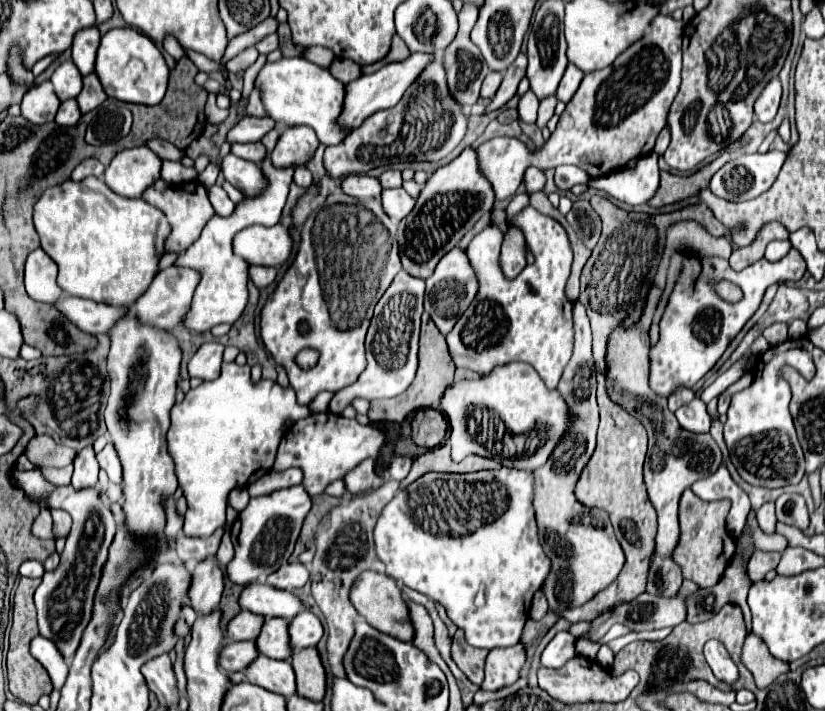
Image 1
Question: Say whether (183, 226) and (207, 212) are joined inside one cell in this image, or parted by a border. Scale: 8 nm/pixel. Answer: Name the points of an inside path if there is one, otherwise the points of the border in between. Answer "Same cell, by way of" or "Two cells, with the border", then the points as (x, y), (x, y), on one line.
Same cell, by way of (195, 218)

